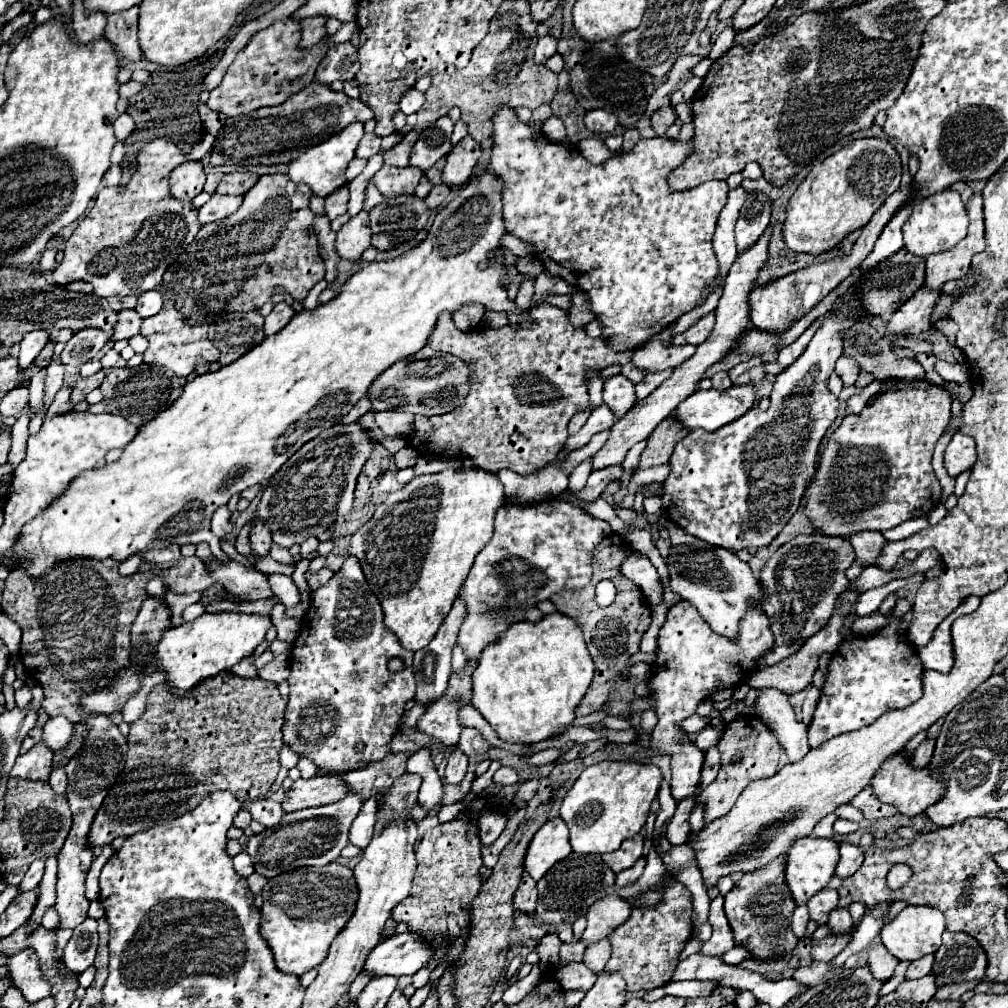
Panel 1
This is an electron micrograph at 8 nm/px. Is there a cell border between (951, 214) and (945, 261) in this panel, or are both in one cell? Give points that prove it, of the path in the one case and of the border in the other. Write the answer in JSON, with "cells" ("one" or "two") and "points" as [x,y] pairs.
{"cells":"two","points":[[925,257],[952,249],[960,240],[963,240],[968,235],[969,216],[965,204]]}

